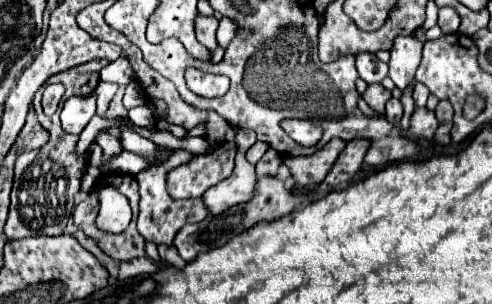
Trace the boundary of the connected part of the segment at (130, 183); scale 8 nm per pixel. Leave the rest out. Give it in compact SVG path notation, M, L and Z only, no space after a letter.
M105 176L105 178L101 178L101 182L97 184L97 188L101 188L101 186L105 186L105 184L115 184L115 186L119 186L119 190L129 198L129 202L131 202L131 208L133 208L133 220L131 222L135 222L135 218L139 216L139 184L137 184L137 180L133 178L133 176Z

